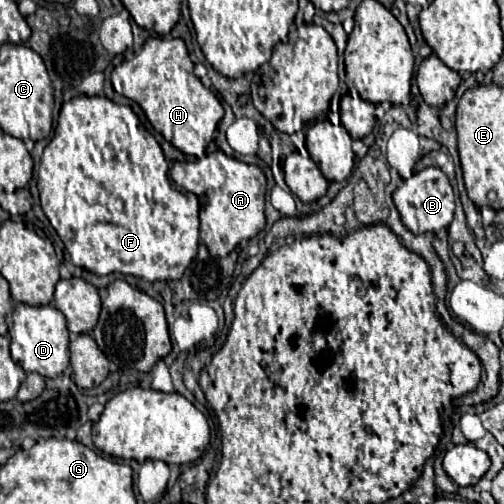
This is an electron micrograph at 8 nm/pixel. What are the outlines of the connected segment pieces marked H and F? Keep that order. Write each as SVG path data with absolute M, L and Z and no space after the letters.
M147 38L139 54L113 69L111 83L115 92L135 100L143 108L151 126L161 132L167 142L183 154L205 156L207 144L223 118L223 106L195 76L193 62L181 38Z
M75 96L69 102L63 104L55 134L51 142L45 146L43 156L41 156L41 166L39 166L39 194L41 194L41 206L45 216L49 218L51 226L57 230L59 238L63 240L67 252L71 254L71 262L75 266L81 266L89 272L95 272L99 276L121 272L121 274L131 274L149 282L155 280L179 280L185 272L185 268L191 264L191 260L197 256L197 244L199 244L199 198L191 192L179 190L173 180L169 178L169 164L163 156L163 150L159 142L145 130L145 126L139 122L137 114L123 104L115 104L113 100L105 96Z

